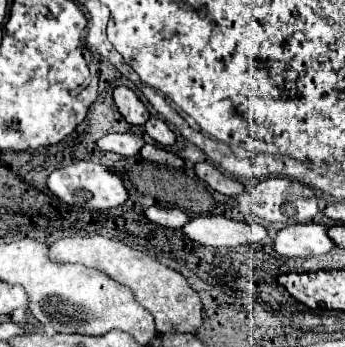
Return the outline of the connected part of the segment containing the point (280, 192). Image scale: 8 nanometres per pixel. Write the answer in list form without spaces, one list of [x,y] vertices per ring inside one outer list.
[[[269,177],[259,181],[249,197],[249,209],[255,217],[259,217],[265,223],[279,223],[279,225],[293,225],[293,223],[311,223],[313,217],[319,213],[317,197],[311,187],[287,179],[287,177]]]

